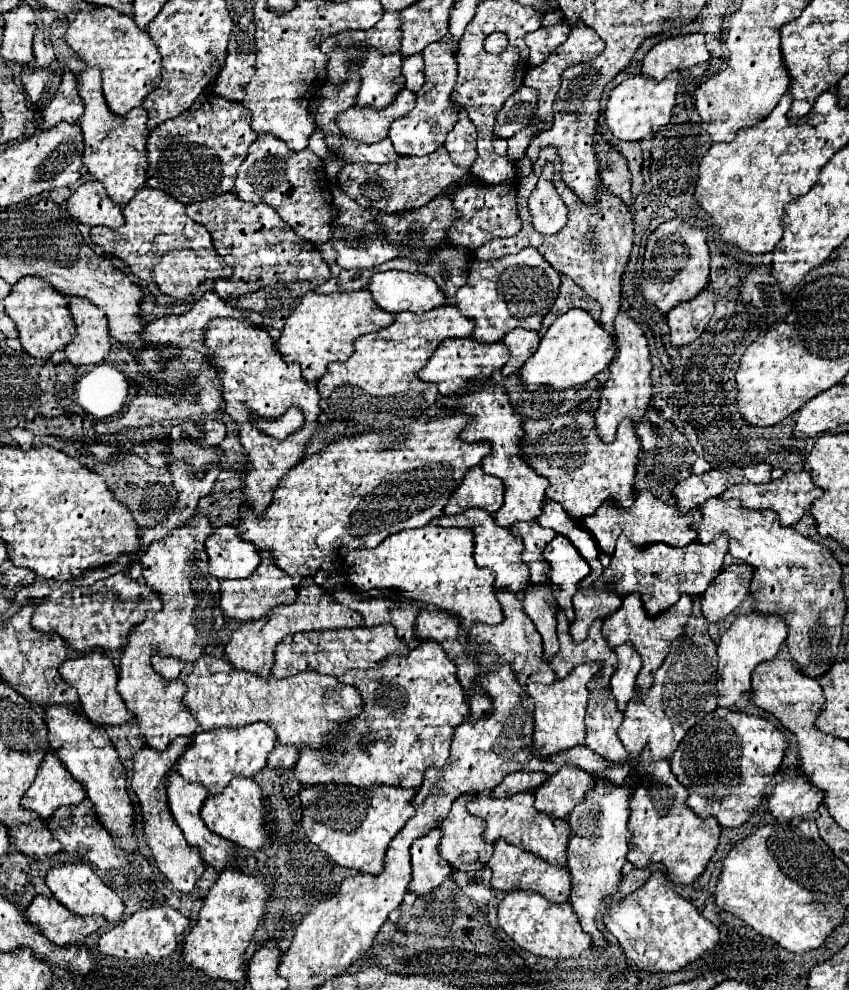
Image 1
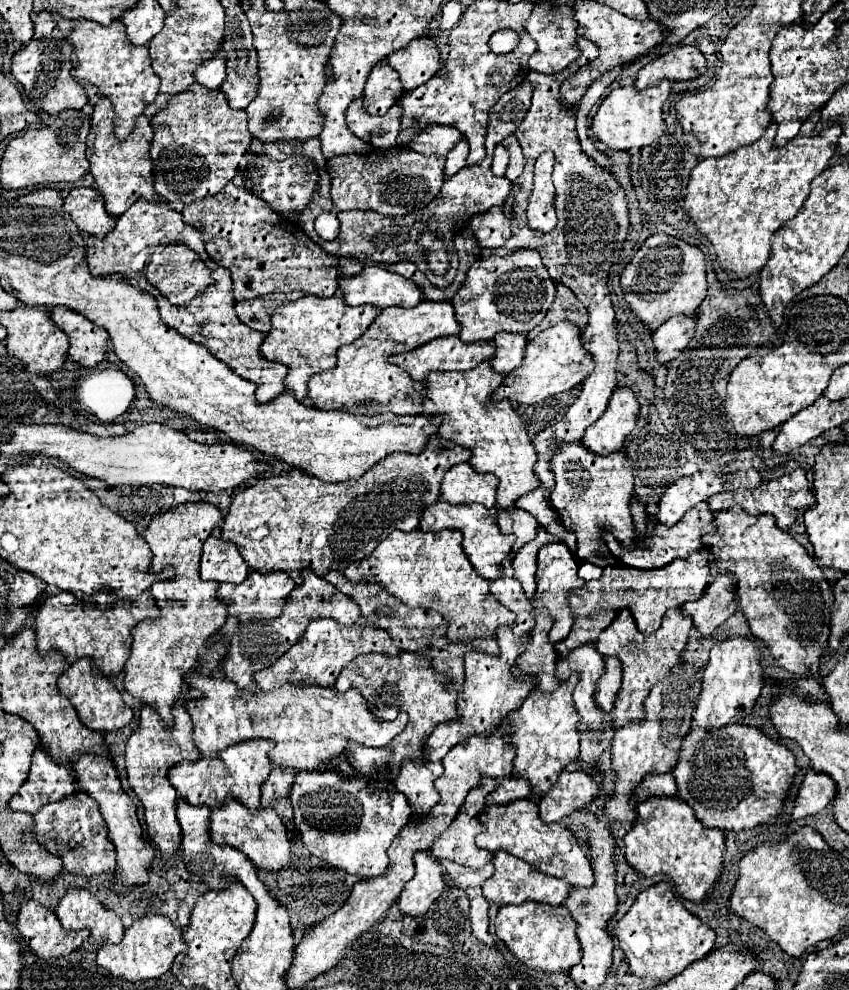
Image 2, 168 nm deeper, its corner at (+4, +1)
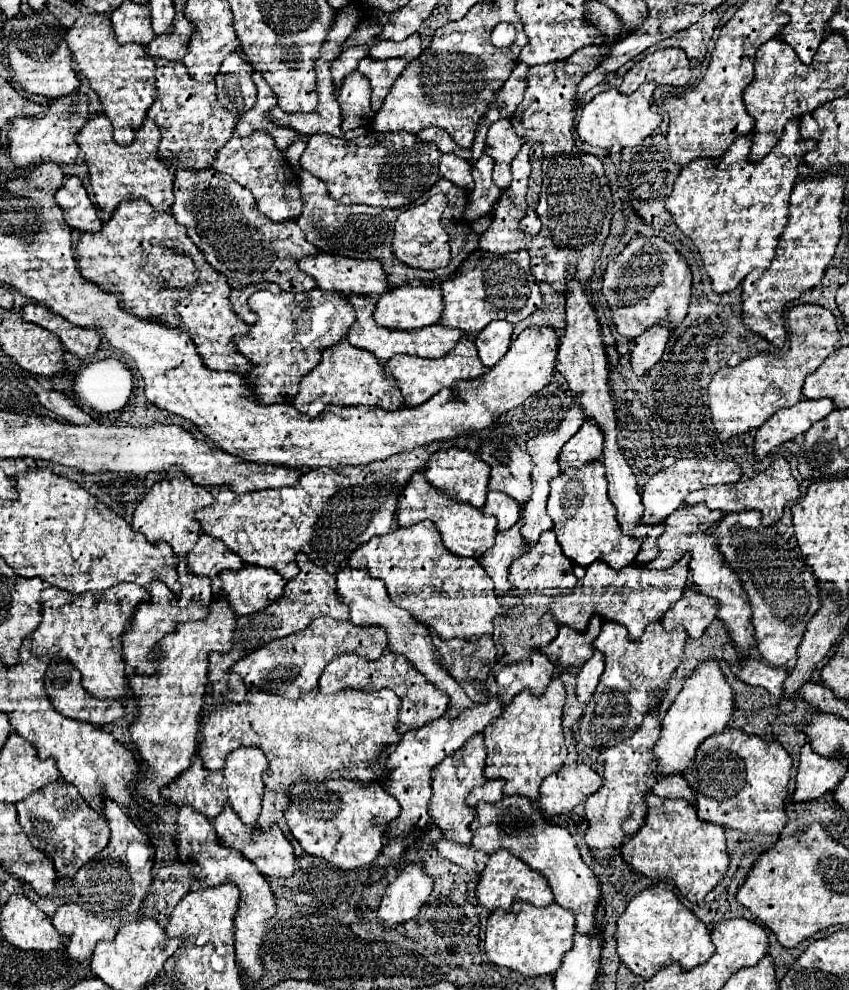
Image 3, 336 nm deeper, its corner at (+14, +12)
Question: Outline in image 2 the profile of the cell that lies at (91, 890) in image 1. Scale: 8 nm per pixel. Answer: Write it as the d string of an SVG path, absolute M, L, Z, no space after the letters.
M68 886L54 912L66 930L88 928L92 932L92 938L98 942L120 942L124 934L120 916L106 908L86 888Z

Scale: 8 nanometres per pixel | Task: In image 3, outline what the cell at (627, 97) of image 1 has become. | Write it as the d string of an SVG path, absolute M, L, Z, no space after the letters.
M644 83L632 95L622 95L616 89L608 89L604 93L598 93L582 109L582 115L580 115L580 121L578 121L578 127L576 127L578 139L588 143L588 145L604 147L604 149L640 145L662 123L662 115L650 111L650 99L652 99L654 89L656 89L656 83Z

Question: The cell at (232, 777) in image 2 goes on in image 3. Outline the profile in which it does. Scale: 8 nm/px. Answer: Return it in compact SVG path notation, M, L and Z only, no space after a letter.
M240 747L238 751L232 751L226 757L226 767L222 771L212 773L212 771L206 771L204 767L192 765L186 773L180 773L180 777L176 777L170 785L166 785L162 789L162 795L168 799L168 803L176 807L188 805L210 821L214 821L222 813L222 809L230 805L234 813L248 827L256 827L258 815L262 809L262 795L264 795L262 775L266 773L266 769L268 769L268 761L262 751L258 751L256 747Z

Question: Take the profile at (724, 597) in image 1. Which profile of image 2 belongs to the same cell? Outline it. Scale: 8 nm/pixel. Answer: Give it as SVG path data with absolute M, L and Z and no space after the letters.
M718 574L714 582L706 588L704 596L694 602L686 602L682 606L682 612L692 618L694 626L704 634L712 634L714 628L718 628L726 618L730 618L736 612L736 600L734 600L734 582L728 574Z

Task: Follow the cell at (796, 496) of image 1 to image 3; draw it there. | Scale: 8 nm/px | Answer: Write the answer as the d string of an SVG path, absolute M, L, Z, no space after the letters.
M776 459L772 461L772 465L762 471L758 477L754 479L748 479L748 477L742 477L740 481L732 483L732 485L712 485L712 487L706 487L706 489L698 489L698 491L692 491L690 495L686 495L684 503L686 505L698 505L698 503L704 503L706 507L710 509L720 509L724 513L740 513L740 511L760 511L762 513L762 523L768 527L772 523L776 523L780 517L782 517L782 511L784 511L784 505L788 501L794 501L800 497L800 489L798 489L798 483L796 479L792 477L790 473L790 467L786 463L786 459Z

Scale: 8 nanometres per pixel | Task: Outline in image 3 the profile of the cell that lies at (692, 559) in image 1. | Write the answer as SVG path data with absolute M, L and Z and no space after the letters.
M688 557L676 563L666 571L646 569L646 567L624 567L622 571L614 571L602 561L592 563L586 569L586 575L578 579L576 587L568 595L554 597L554 603L546 615L546 619L556 621L558 625L568 625L576 631L586 631L588 621L598 615L606 621L622 623L628 629L628 639L636 641L648 623L660 621L664 613L682 597L686 577L688 577Z

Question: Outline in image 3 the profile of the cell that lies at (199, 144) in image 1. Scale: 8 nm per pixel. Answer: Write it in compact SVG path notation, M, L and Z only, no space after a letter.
M156 61L156 89L158 95L147 113L148 119L156 121L162 131L162 141L158 155L168 169L190 167L190 169L206 169L214 161L218 147L222 147L236 127L234 115L222 109L216 99L216 85L198 83L192 79L182 61Z

